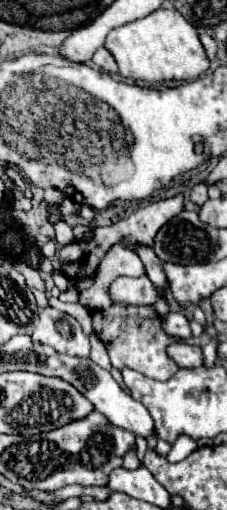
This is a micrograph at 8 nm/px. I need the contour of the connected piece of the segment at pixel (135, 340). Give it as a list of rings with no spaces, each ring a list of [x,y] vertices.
[[[113,302],[107,310],[93,310],[91,316],[93,316],[93,330],[99,336],[99,340],[105,344],[113,368],[117,370],[133,368],[155,380],[167,380],[179,370],[175,360],[167,354],[167,348],[169,344],[181,342],[181,340],[175,336],[169,336],[163,330],[163,324],[155,306],[151,304],[149,306],[123,306],[119,302]]]

